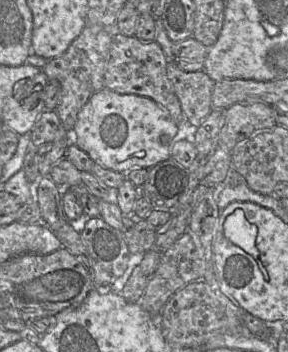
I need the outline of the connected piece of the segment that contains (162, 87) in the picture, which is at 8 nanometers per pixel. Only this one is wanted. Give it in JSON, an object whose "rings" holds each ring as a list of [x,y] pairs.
{"rings":[[[116,33],[113,36],[105,65],[104,87],[120,94],[135,94],[152,99],[166,110],[176,122],[178,133],[175,141],[185,139],[194,143],[198,127],[193,125],[183,113],[172,83],[167,76],[168,59],[154,40],[145,42],[134,36]]]}

